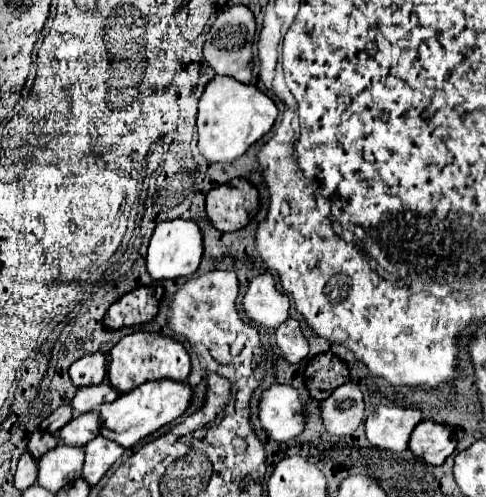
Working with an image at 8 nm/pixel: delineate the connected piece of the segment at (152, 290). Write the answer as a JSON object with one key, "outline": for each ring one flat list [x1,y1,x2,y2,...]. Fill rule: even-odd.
{"outline":[[150,285,150,287,138,287,124,297,120,297,106,313,104,327,106,329,122,329,142,325,152,321,152,317,158,313,158,303,162,299,162,287]]}

